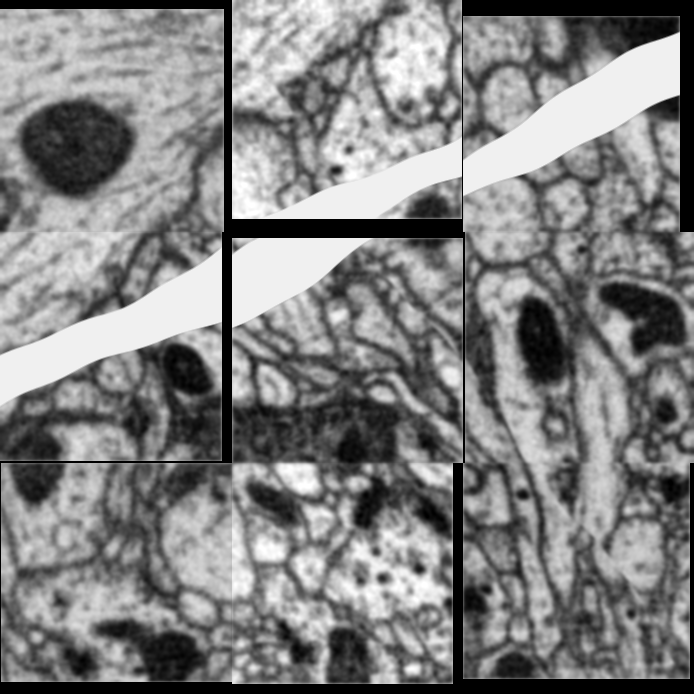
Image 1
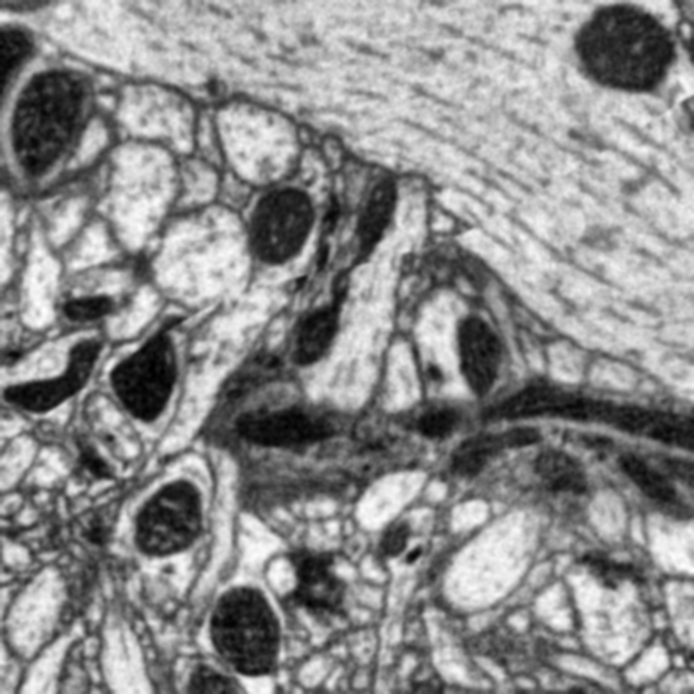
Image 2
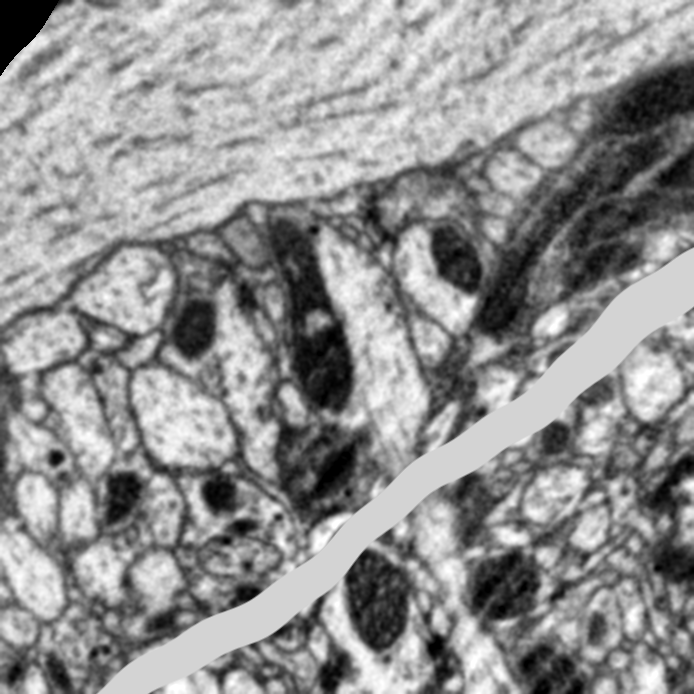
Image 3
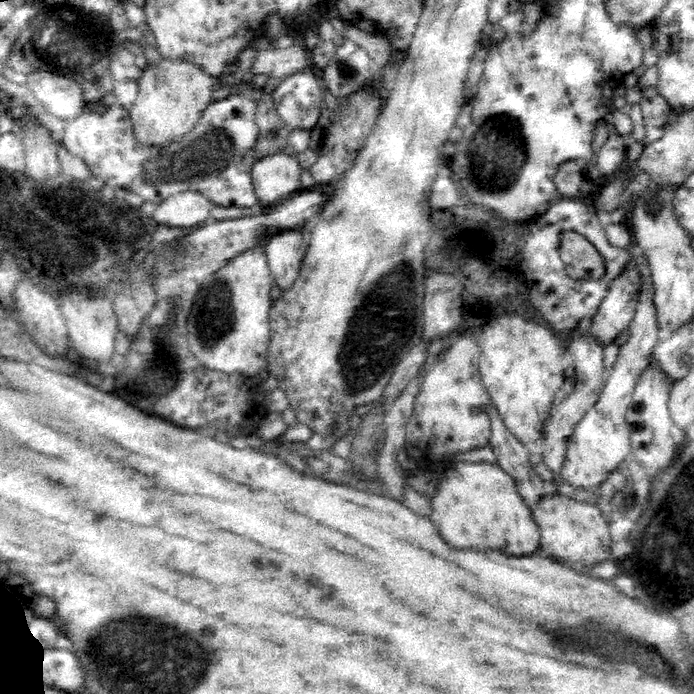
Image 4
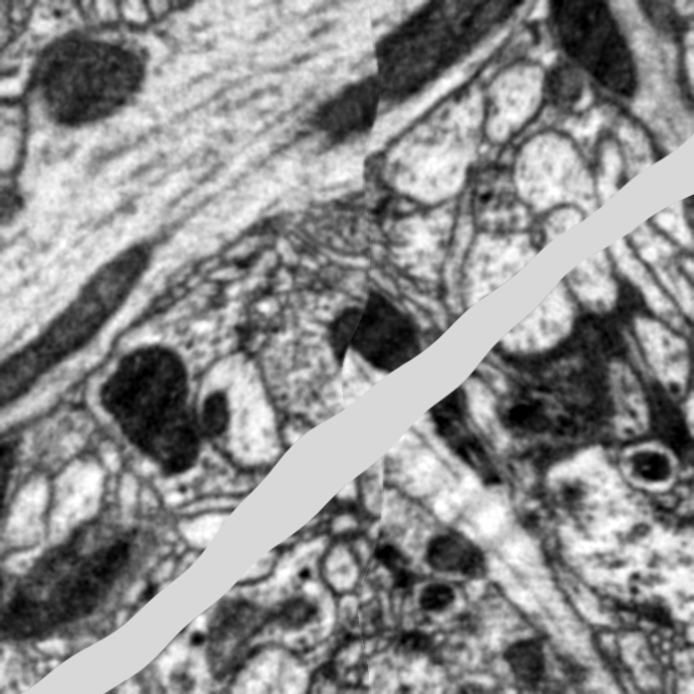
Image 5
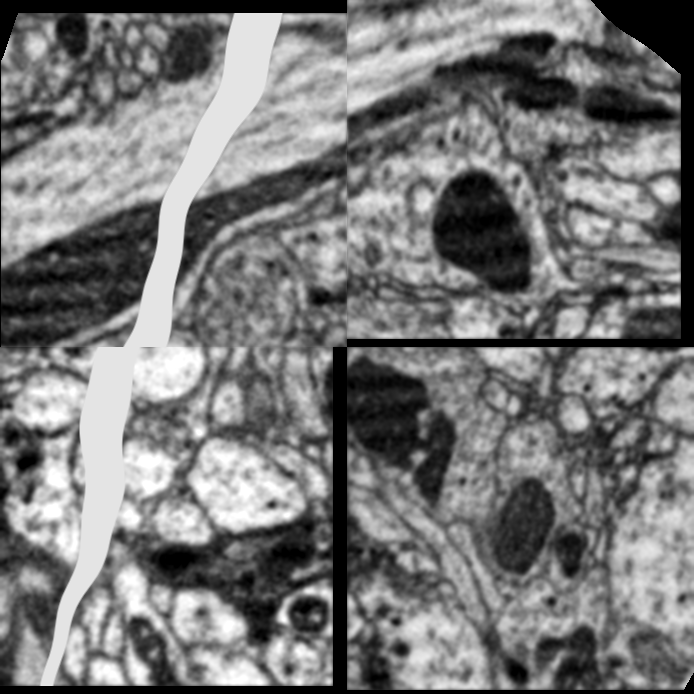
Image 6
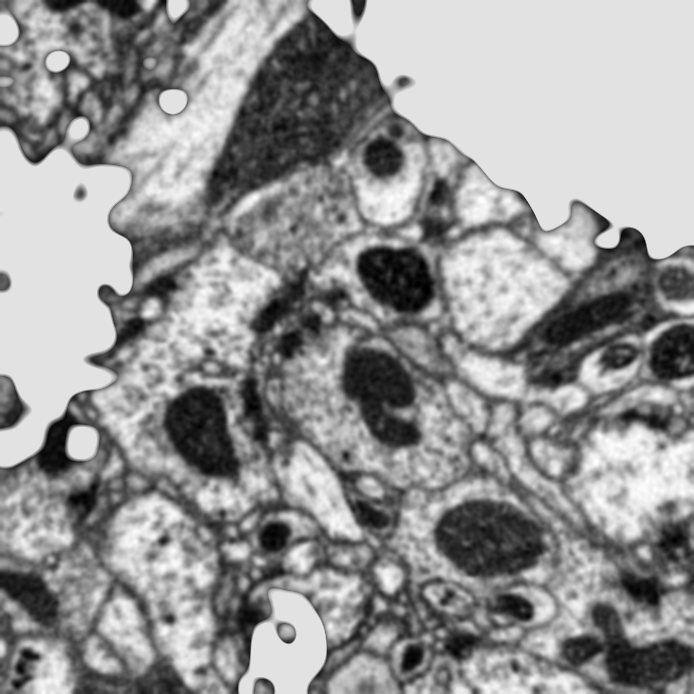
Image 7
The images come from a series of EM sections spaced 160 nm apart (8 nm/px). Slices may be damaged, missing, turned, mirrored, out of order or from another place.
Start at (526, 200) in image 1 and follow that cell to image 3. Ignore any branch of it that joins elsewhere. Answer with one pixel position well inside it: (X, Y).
(183, 428)

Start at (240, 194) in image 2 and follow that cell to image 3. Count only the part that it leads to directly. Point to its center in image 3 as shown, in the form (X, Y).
(140, 352)

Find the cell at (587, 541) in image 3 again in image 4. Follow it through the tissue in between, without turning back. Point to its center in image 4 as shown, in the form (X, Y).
(279, 64)

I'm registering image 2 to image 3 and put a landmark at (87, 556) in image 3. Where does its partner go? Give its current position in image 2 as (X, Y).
(43, 314)

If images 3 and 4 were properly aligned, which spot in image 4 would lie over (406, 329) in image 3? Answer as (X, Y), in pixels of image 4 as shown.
(291, 311)

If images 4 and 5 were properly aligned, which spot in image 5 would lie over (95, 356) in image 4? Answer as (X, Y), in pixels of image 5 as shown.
(84, 429)

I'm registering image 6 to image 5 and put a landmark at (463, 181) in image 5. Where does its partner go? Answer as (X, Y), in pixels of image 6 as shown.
(162, 392)

